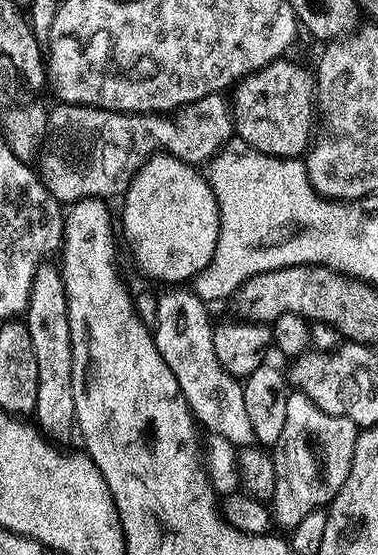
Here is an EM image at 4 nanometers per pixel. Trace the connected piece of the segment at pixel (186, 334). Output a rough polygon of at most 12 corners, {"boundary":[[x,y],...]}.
{"boundary":[[157,296],[152,327],[195,420],[255,442],[242,383],[216,357],[206,302]]}

